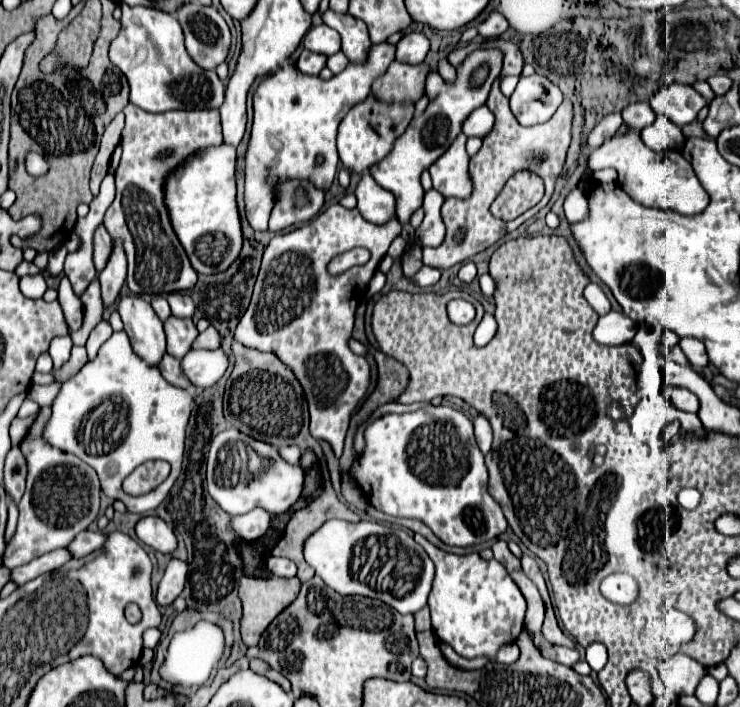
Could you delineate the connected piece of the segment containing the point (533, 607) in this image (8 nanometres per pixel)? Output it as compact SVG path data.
M527 576L523 578L523 582L517 582L517 586L523 592L523 596L527 598L525 626L535 638L541 638L541 624L543 624L543 616L545 616L545 604L541 600L541 594L539 594L537 586Z

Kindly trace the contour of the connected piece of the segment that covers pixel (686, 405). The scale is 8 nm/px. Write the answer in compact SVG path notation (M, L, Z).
M673 388L671 400L679 410L687 410L687 412L697 412L699 410L697 396L687 388Z

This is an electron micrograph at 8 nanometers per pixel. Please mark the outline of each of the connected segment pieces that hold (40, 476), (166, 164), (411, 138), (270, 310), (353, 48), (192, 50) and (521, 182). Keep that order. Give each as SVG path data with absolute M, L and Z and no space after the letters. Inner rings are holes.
M43 406L27 438L21 442L21 452L27 458L27 488L19 502L19 522L13 538L7 544L3 564L7 568L23 566L51 550L65 548L73 538L87 530L93 520L99 516L101 508L101 484L91 466L87 466L75 454L55 450L49 442L43 442L39 434L51 416L51 406ZM65 466L67 468L61 468Z
M133 104L125 110L125 130L121 136L123 156L115 170L117 198L105 214L105 228L111 238L123 242L123 250L129 260L127 286L131 294L171 294L189 290L197 284L197 272L191 266L173 226L167 216L167 204L163 200L163 182L179 164L191 154L197 154L205 146L221 144L219 110L171 110L161 114L145 112ZM171 148L173 154L165 160L157 160L161 150Z
M475 50L471 56L467 56L467 60L457 68L457 82L445 84L443 90L439 92L439 96L433 102L429 102L427 110L421 116L415 116L411 120L411 126L407 128L407 132L395 140L395 148L391 150L391 154L371 168L371 176L377 180L377 184L383 186L385 190L391 190L397 198L397 220L403 226L401 236L407 242L413 242L413 238L415 238L415 230L409 224L409 220L411 220L413 212L419 210L423 204L423 194L425 194L425 190L421 186L423 170L427 170L451 146L451 142L461 132L463 120L475 108L479 108L487 102L491 84L501 72L501 62L503 62L503 58L501 58L499 50ZM481 66L489 68L489 76L485 78L483 84L473 86L473 72Z
M333 204L301 228L275 234L265 248L251 304L235 330L237 342L279 354L295 372L307 394L311 434L317 440L331 442L337 456L343 452L351 414L363 404L371 384L369 362L349 348L355 310L359 296L367 290L399 230L401 226L397 220L377 226L367 222L357 208L347 210L341 204ZM359 246L371 252L367 264L353 266L341 274L331 274L327 270L335 256Z
M327 10L323 14L323 22L337 30L343 40L341 52L351 60L351 62L365 62L367 54L371 50L371 38L365 22L359 22L351 14L335 14L333 10Z
M199 2L185 4L177 10L177 20L185 32L187 52L195 60L195 64L199 64L203 70L215 70L219 64L225 62L231 48L231 32L227 22L213 6L201 6Z
M517 172L515 176L509 178L505 188L491 204L490 211L501 220L513 220L531 206L535 206L541 196L543 182L539 180L539 176L535 178L535 174Z

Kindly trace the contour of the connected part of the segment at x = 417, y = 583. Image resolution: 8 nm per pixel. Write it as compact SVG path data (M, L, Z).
M345 520L325 522L315 534L307 538L305 560L315 568L315 574L339 594L379 598L401 614L415 614L427 604L435 572L431 558L409 532L375 520L363 520L357 524Z

